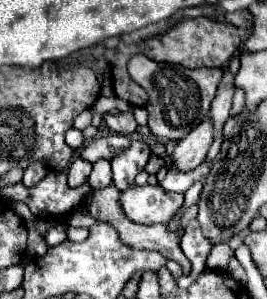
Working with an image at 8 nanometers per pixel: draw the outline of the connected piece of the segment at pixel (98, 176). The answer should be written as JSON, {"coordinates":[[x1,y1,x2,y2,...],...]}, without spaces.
{"coordinates":[[104,159,104,161,96,161,94,163,94,169,88,177,88,183,94,187,94,189,102,189,106,185,112,183,112,173,110,173,110,163]]}

